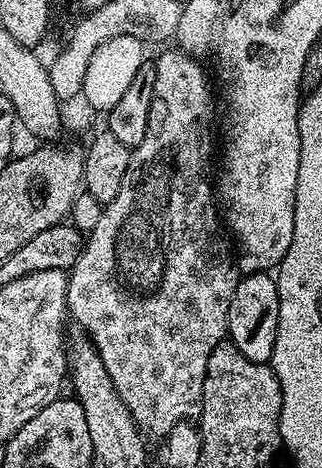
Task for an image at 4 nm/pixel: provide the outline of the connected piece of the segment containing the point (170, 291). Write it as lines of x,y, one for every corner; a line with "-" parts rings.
182,49
167,51
160,59
154,60
155,80
153,81
153,101
149,105
149,125
145,129
145,138
131,152
129,169
125,173
125,181
121,181
121,193
103,208
101,221
97,221
97,229
89,232
82,254
67,276
67,307
66,314
75,318
75,323
84,331
86,338
95,344
95,351
107,370
117,393
123,403
131,411
132,418
144,432
161,431
168,433
178,423
190,420
191,414
200,410
203,401
203,386
209,365
209,353
217,344
224,342
227,334
227,318
229,317
229,301
233,301
233,293
237,289
241,272
233,254
232,244
225,234
221,222
221,211
217,206
217,195
213,183
207,180
207,167
203,159
211,155
211,91
207,88
209,75
192,56

